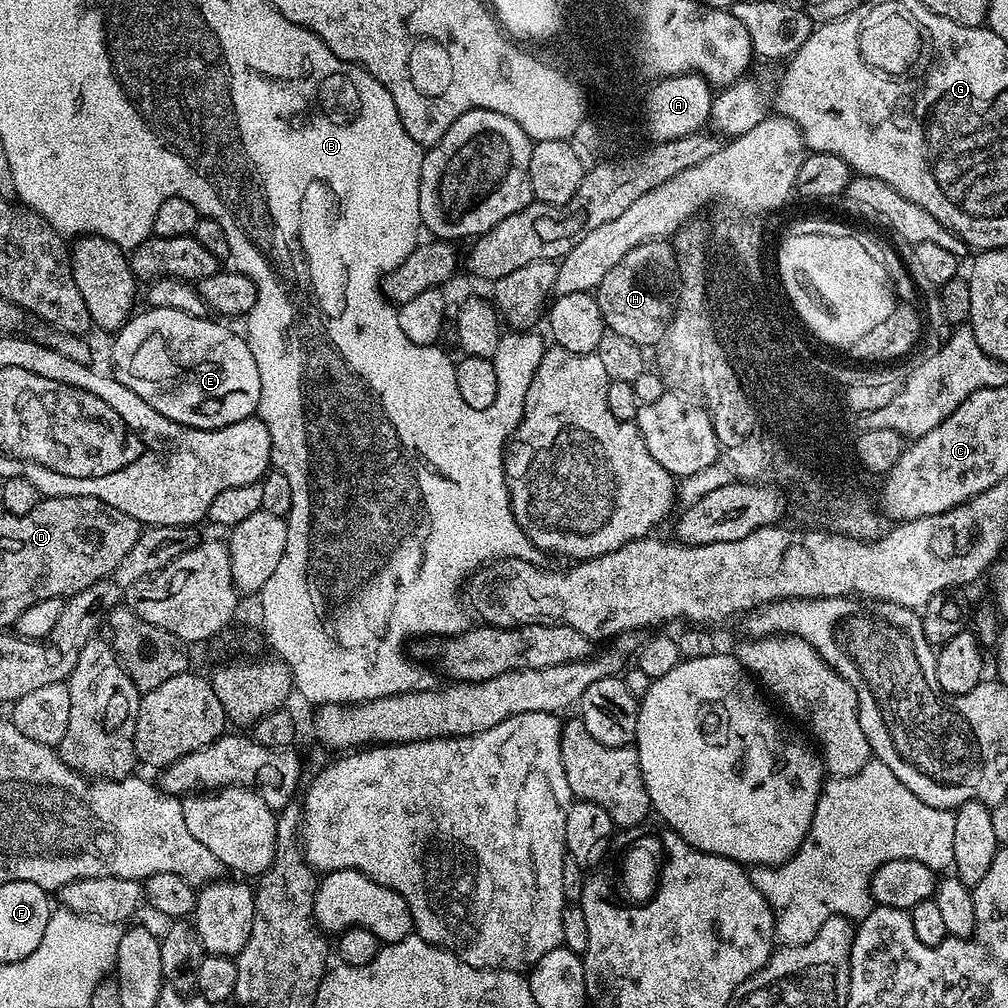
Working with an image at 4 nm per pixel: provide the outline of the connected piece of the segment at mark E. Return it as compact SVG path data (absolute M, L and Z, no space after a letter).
M145 307L145 312L137 311L132 319L127 320L119 330L115 333L112 344L112 368L116 380L122 382L122 386L126 386L130 390L134 390L134 394L138 394L138 398L142 398L142 402L146 402L150 406L154 406L154 410L158 410L158 414L162 414L166 418L170 418L174 422L184 425L186 428L221 428L222 426L230 426L234 422L242 422L248 416L257 415L260 407L260 379L258 378L258 362L254 362L254 354L250 354L250 346L247 339L243 335L240 336L236 332L231 332L227 328L227 323L221 322L219 319L211 318L207 315L195 316L194 314L186 314L182 310L174 310L173 308L154 308Z

